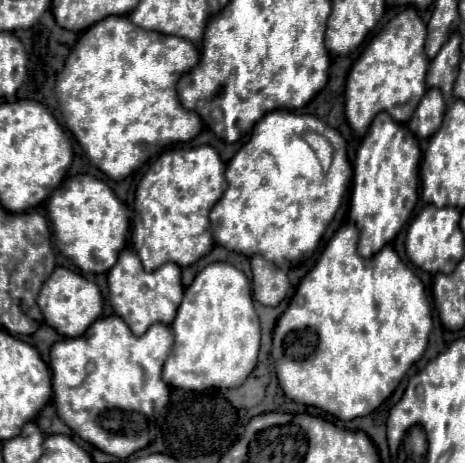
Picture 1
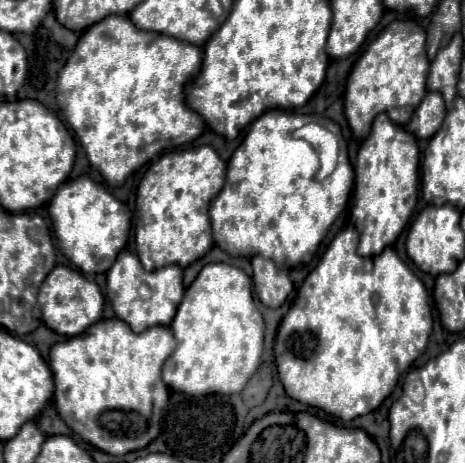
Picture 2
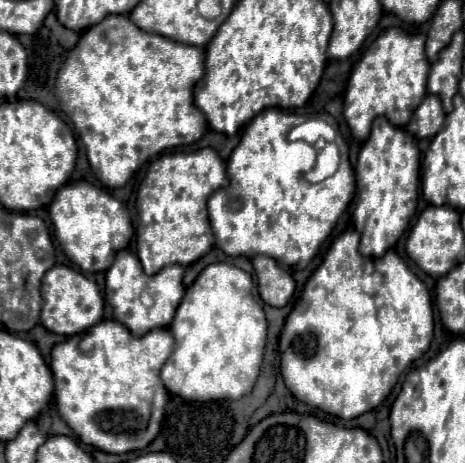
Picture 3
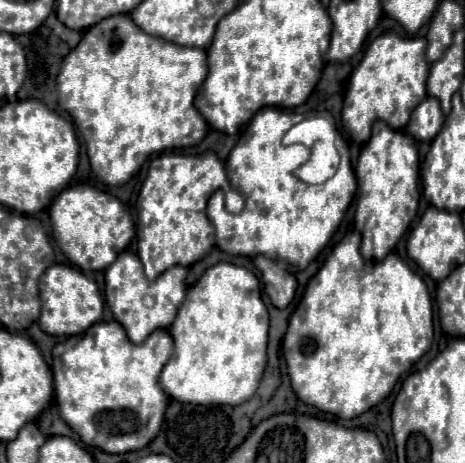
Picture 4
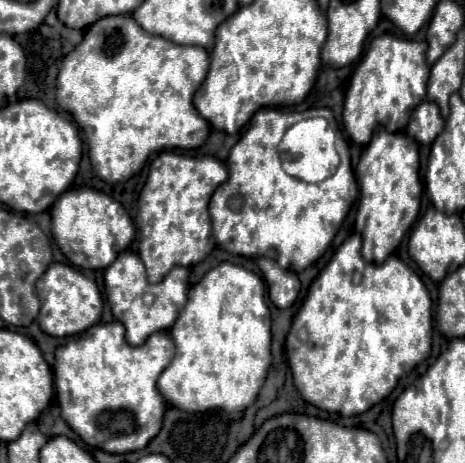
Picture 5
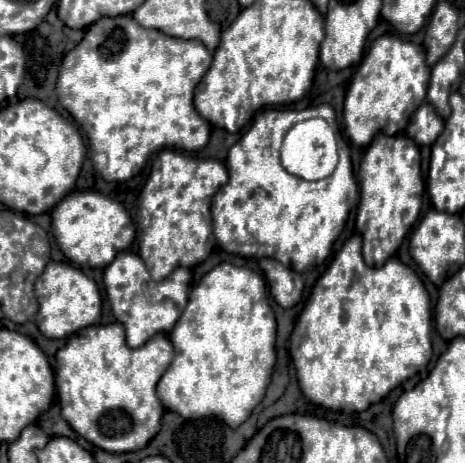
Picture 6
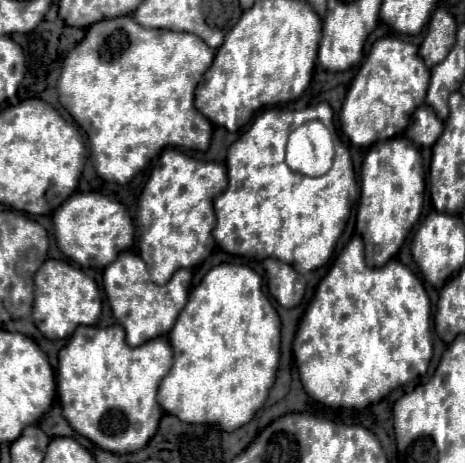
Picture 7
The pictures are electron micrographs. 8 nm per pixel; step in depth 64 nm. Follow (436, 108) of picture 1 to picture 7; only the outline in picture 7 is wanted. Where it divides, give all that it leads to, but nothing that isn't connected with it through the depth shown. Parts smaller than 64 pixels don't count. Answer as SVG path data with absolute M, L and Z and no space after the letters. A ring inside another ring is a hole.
M426 104L420 106L414 114L412 114L412 122L406 130L408 138L420 146L420 148L428 148L432 146L438 136L442 132L442 120L436 116L436 112L432 112L432 108L428 108Z

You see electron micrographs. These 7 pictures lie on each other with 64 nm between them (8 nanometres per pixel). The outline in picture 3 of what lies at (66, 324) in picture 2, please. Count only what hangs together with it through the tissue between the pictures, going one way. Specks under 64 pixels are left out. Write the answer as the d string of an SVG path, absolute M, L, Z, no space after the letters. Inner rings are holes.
M54 266L42 278L42 326L48 332L72 336L88 330L103 318L104 298L93 280L70 266Z

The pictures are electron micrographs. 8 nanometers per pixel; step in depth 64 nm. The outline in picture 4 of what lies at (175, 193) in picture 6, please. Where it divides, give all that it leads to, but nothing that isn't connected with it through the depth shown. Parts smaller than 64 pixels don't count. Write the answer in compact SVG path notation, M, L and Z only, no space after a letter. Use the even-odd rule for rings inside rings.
M214 152L200 156L160 154L150 162L148 178L138 194L138 256L148 280L170 266L192 266L214 246L214 228L206 216L208 198L226 184L224 164Z

